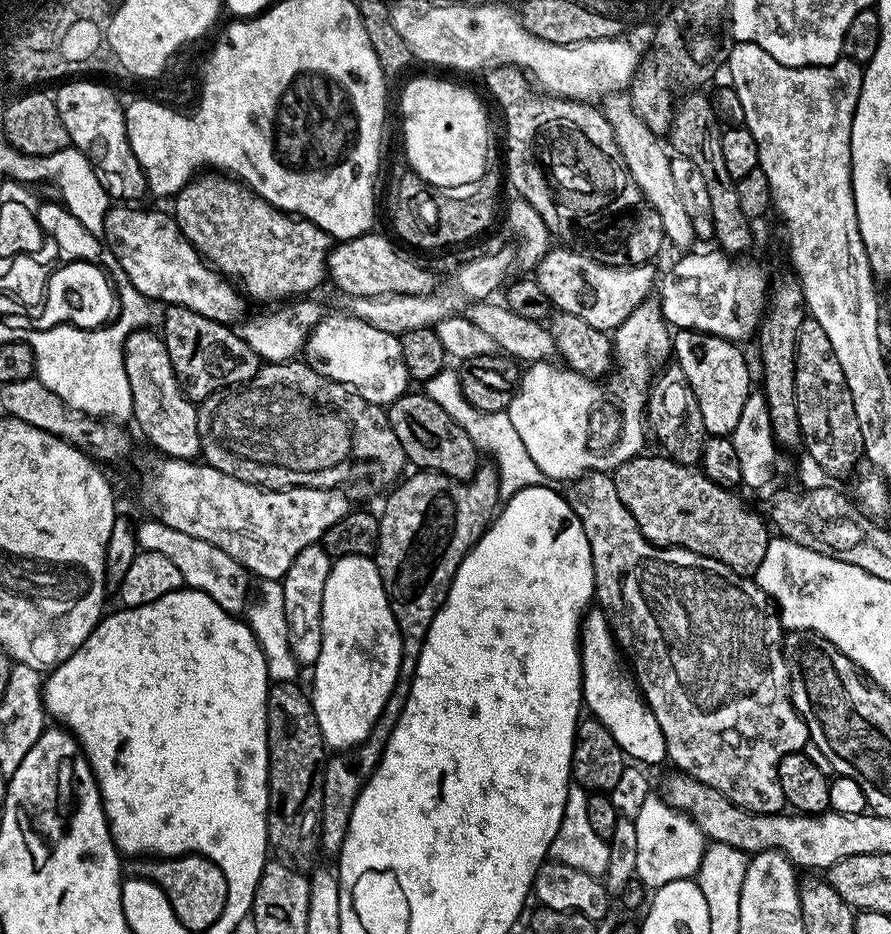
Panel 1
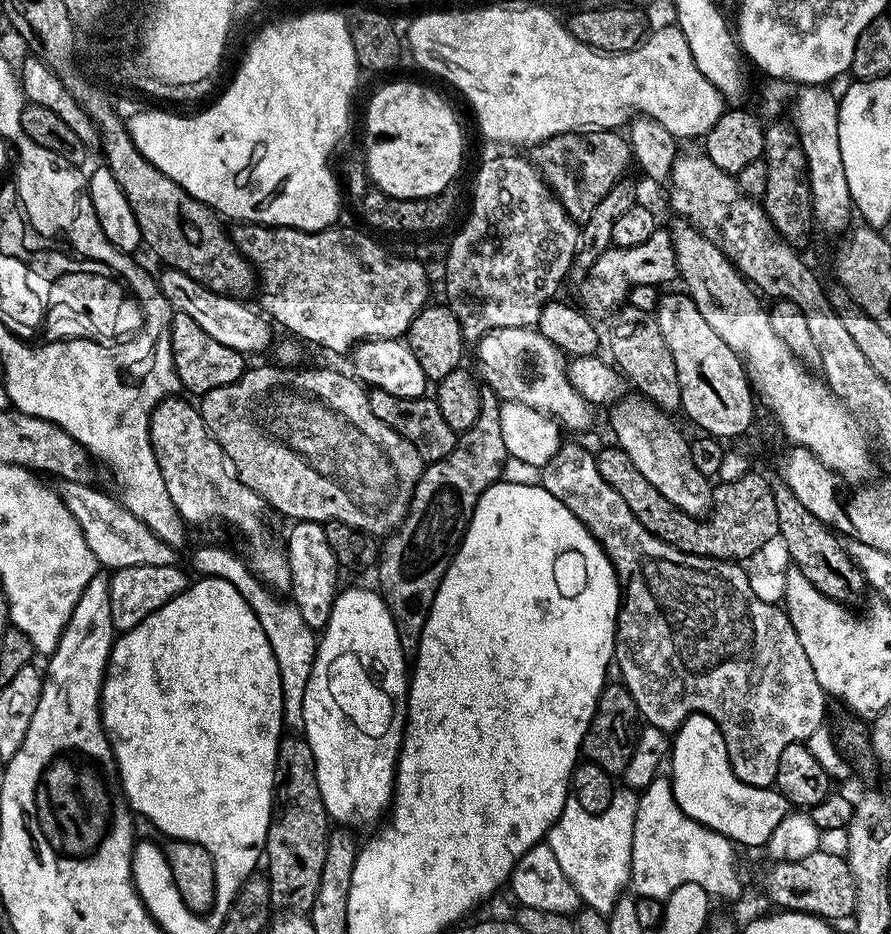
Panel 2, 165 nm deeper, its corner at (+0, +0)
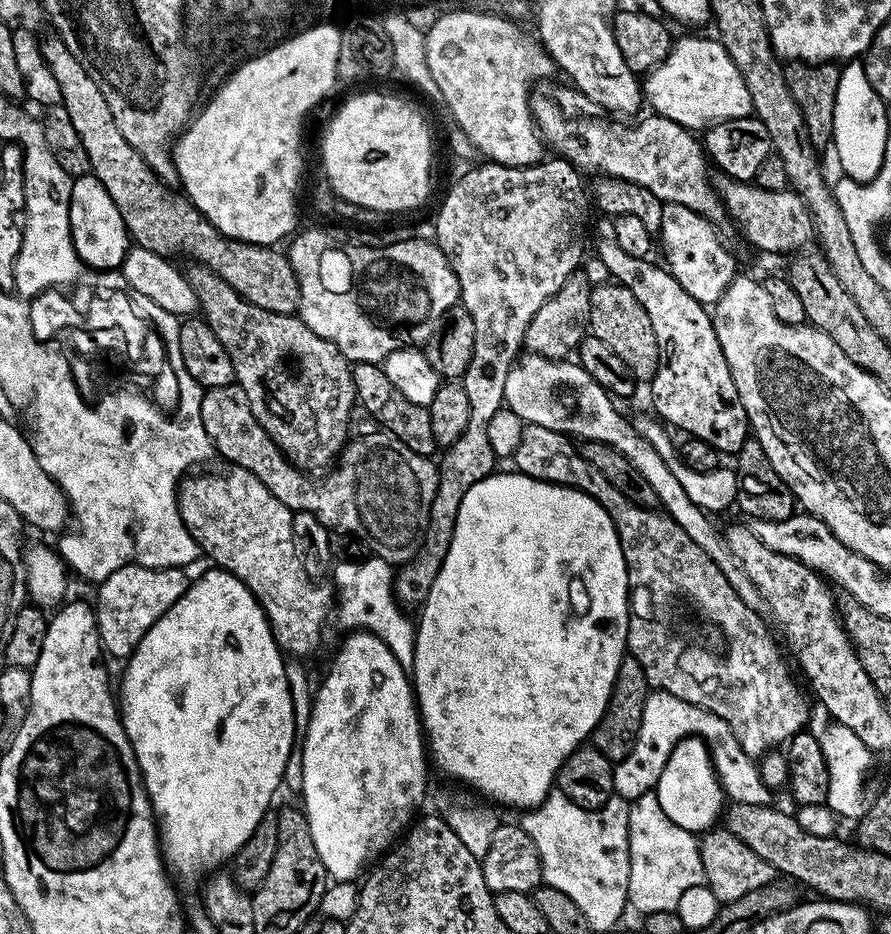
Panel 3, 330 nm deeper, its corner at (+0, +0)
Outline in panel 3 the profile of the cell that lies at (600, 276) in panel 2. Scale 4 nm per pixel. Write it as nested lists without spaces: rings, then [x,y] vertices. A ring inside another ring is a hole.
[[[665,204],[658,240],[664,243],[666,267],[672,277],[694,298],[705,306],[714,306],[738,275],[736,260],[716,233],[717,225],[681,204]]]

